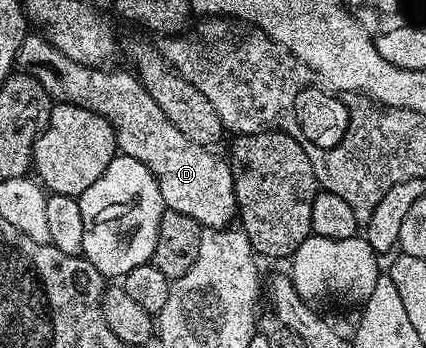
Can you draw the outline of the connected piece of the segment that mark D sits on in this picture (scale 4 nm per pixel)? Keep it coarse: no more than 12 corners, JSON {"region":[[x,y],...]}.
{"region":[[26,33],[16,69],[106,118],[168,209],[228,227],[228,161],[163,116],[136,73]]}

